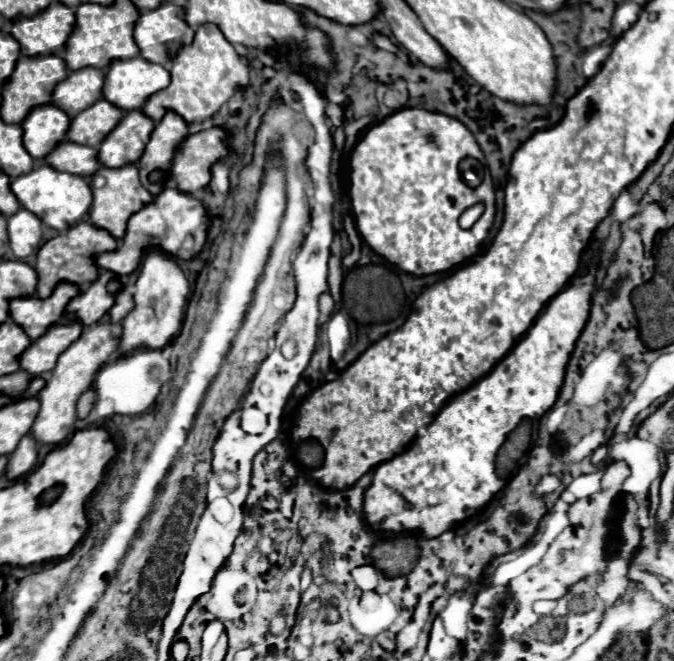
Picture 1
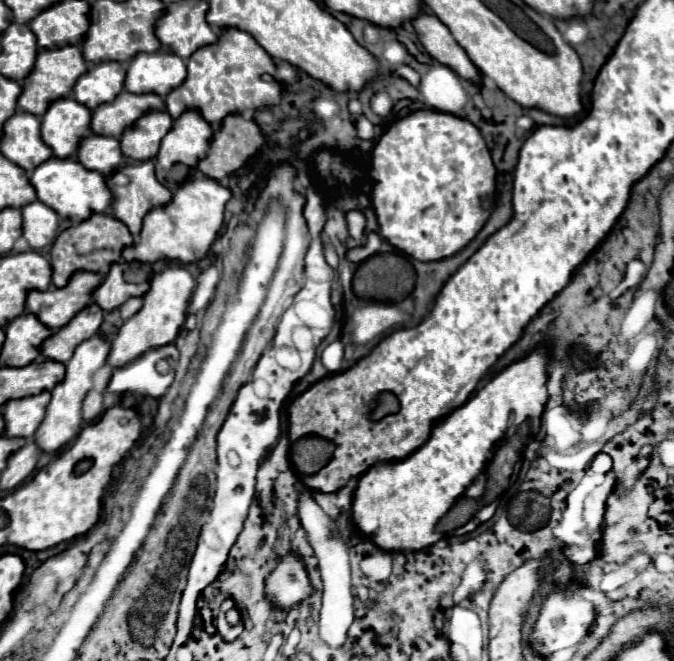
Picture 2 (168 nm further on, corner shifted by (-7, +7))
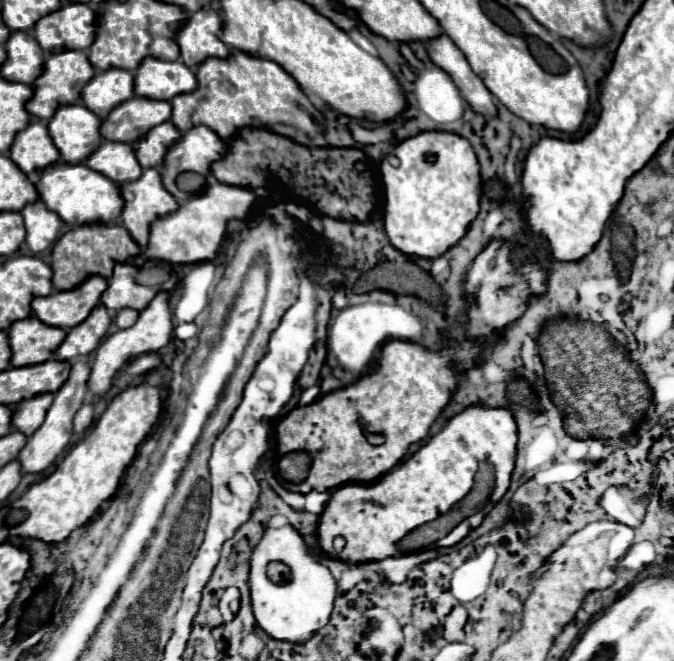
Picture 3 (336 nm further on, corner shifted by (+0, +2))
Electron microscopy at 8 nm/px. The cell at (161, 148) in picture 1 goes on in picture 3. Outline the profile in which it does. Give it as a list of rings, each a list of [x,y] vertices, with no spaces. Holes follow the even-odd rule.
[[[207,126],[191,128],[183,132],[181,140],[169,148],[165,156],[165,164],[161,166],[163,185],[179,204],[193,198],[191,194],[177,188],[175,180],[181,172],[199,172],[203,176],[211,174],[211,162],[217,162],[227,154],[227,144]]]

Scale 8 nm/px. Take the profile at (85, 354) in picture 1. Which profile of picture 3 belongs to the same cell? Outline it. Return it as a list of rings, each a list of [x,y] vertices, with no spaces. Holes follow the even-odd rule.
[[[89,362],[73,364],[67,382],[61,386],[59,392],[55,392],[55,400],[53,400],[53,404],[51,404],[51,408],[47,412],[45,422],[41,424],[41,428],[33,436],[29,436],[25,448],[19,452],[17,460],[21,462],[23,474],[41,474],[41,472],[45,472],[57,460],[57,456],[69,446],[71,432],[73,432],[73,416],[83,404],[83,398],[85,398],[85,392],[87,392],[89,374],[91,374],[91,364]]]

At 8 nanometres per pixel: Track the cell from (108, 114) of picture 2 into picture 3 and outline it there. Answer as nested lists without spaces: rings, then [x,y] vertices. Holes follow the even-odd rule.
[[[131,98],[119,104],[101,124],[101,136],[105,140],[135,144],[147,130],[167,122],[171,118],[171,104],[165,100]]]

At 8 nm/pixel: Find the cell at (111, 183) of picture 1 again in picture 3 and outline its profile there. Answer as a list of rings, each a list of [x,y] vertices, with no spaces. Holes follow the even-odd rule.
[[[147,168],[139,180],[122,184],[121,194],[126,200],[121,220],[141,248],[145,248],[149,242],[151,222],[179,208],[177,200],[163,190],[157,168]]]

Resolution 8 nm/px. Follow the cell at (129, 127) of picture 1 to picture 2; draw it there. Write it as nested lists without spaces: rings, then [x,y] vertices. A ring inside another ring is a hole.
[[[148,111],[120,137],[122,155],[132,161],[148,161],[156,157],[162,137],[170,131],[172,117],[166,111]]]

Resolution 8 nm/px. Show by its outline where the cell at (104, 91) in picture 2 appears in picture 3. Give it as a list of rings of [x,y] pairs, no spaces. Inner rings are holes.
[[[111,68],[97,72],[83,88],[81,100],[99,118],[105,118],[115,106],[135,96],[131,94],[131,82],[135,82],[135,76],[129,70]]]

